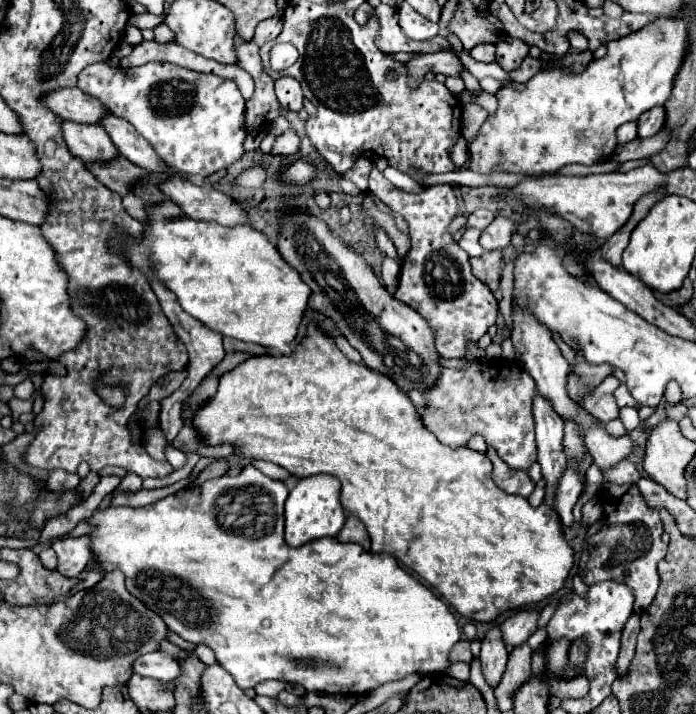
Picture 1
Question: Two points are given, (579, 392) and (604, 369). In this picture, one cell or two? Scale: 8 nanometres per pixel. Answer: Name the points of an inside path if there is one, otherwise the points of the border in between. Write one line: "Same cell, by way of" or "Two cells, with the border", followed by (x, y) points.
Two cells, with the border (570, 373), (574, 373), (574, 375), (580, 376), (580, 379), (588, 387), (598, 386), (604, 379), (606, 379), (607, 376), (612, 375)

